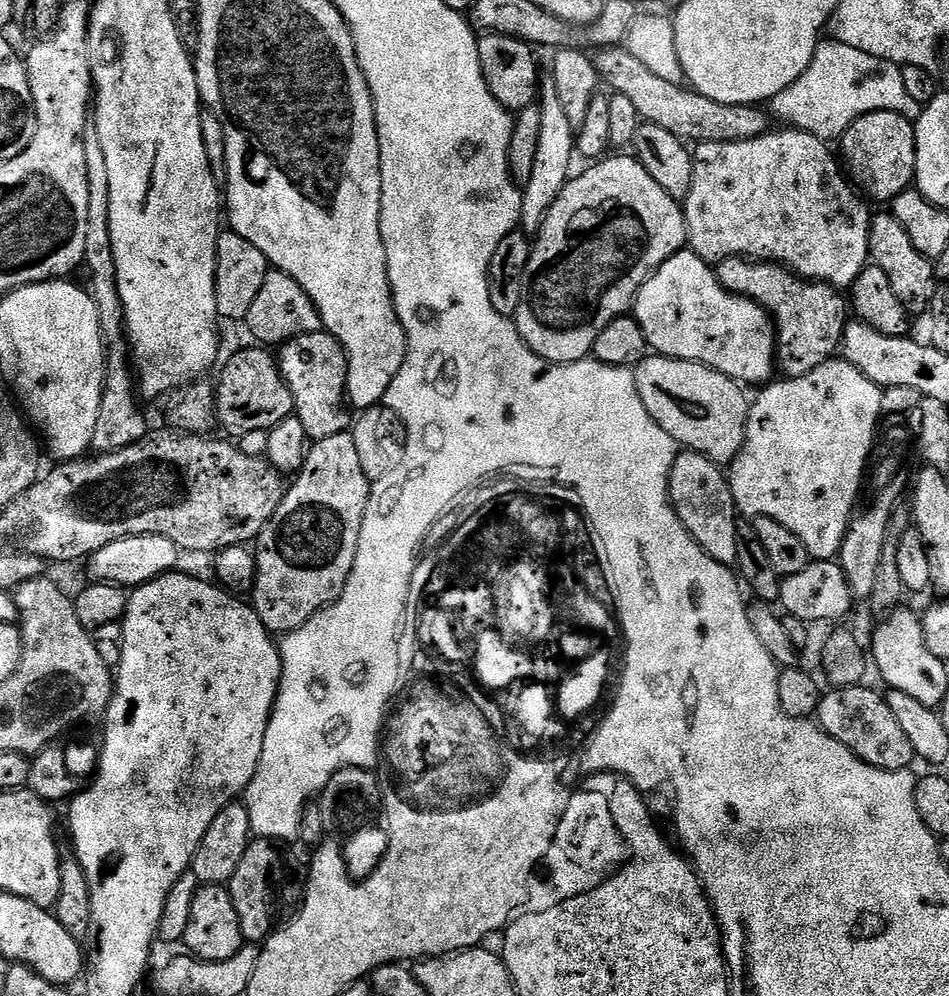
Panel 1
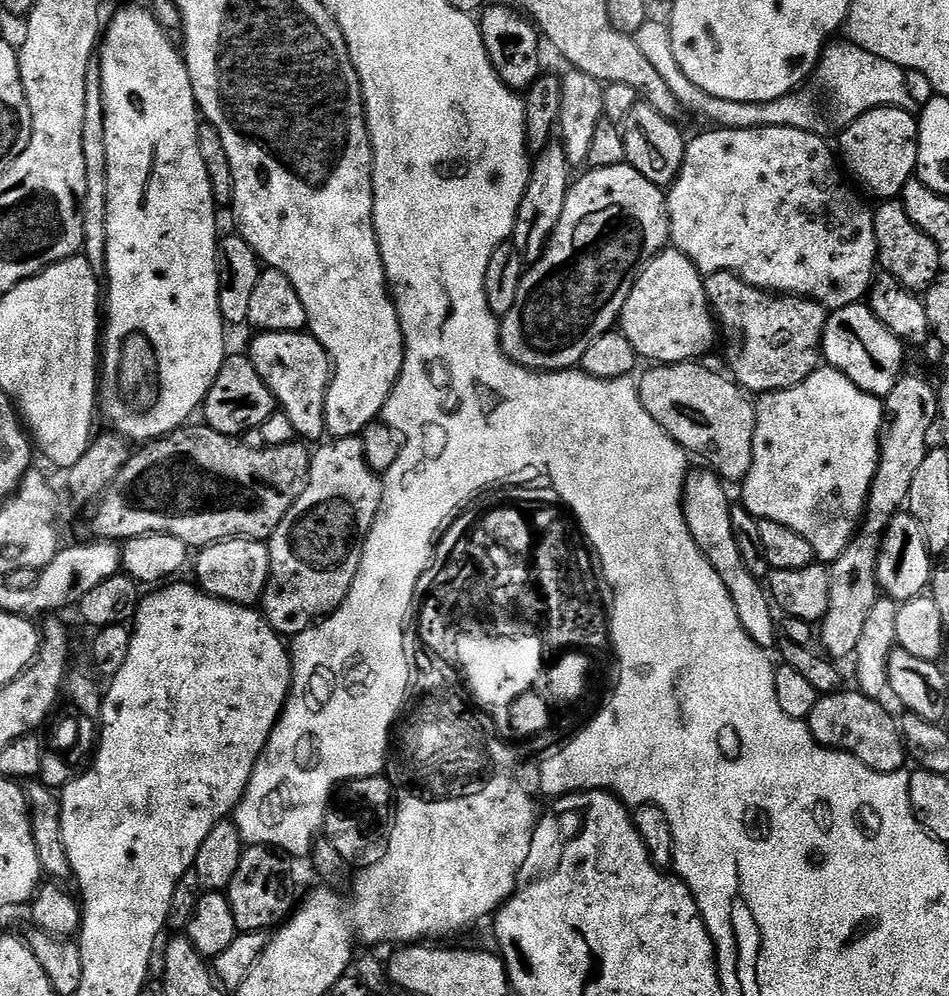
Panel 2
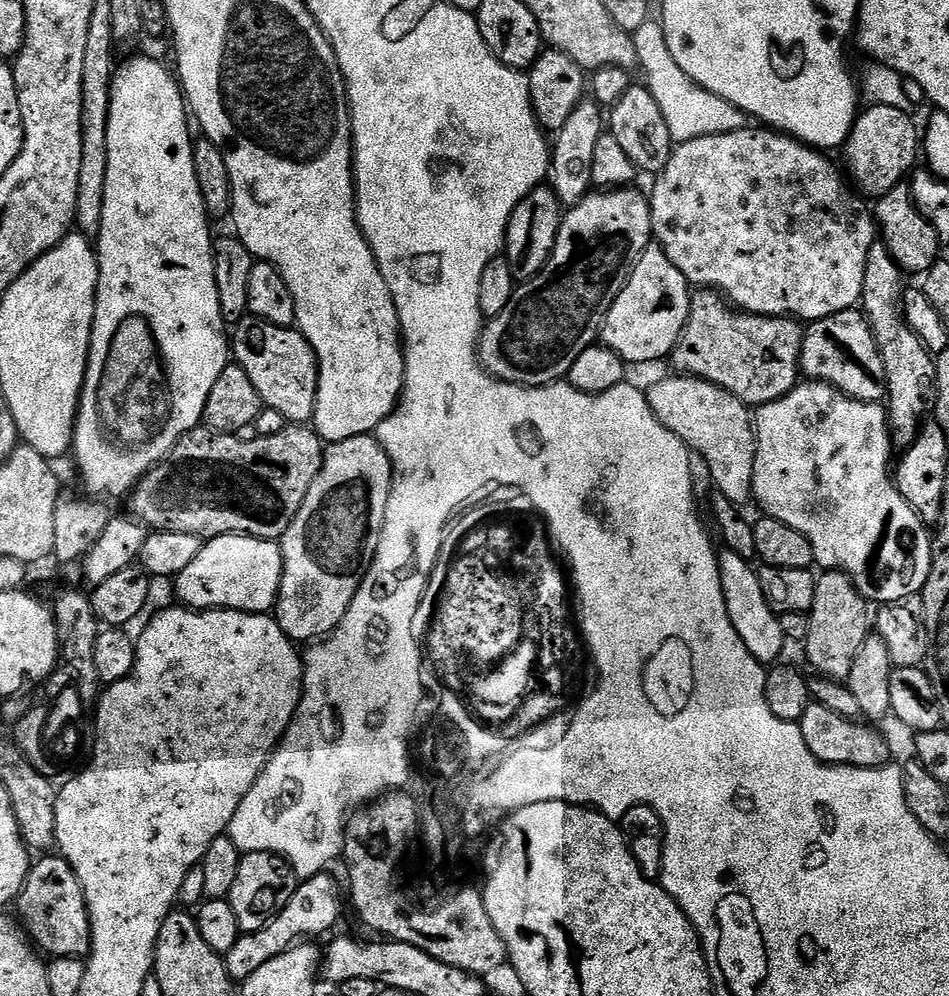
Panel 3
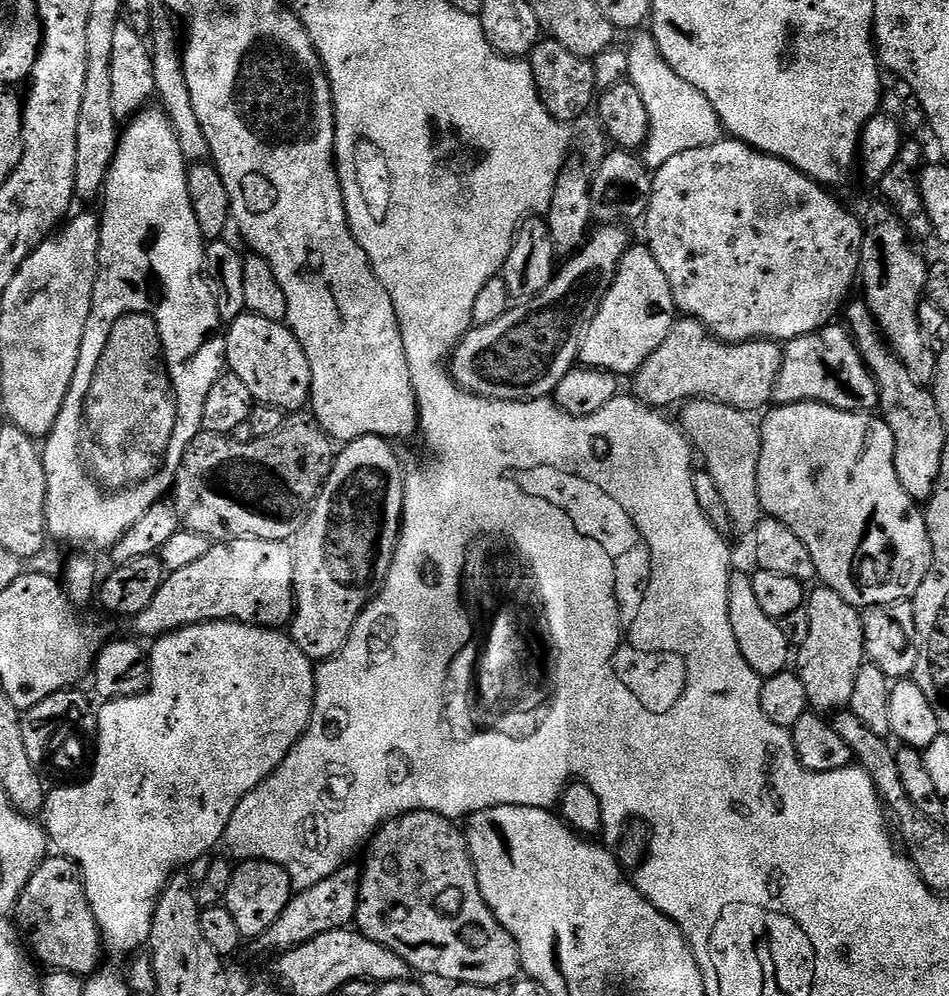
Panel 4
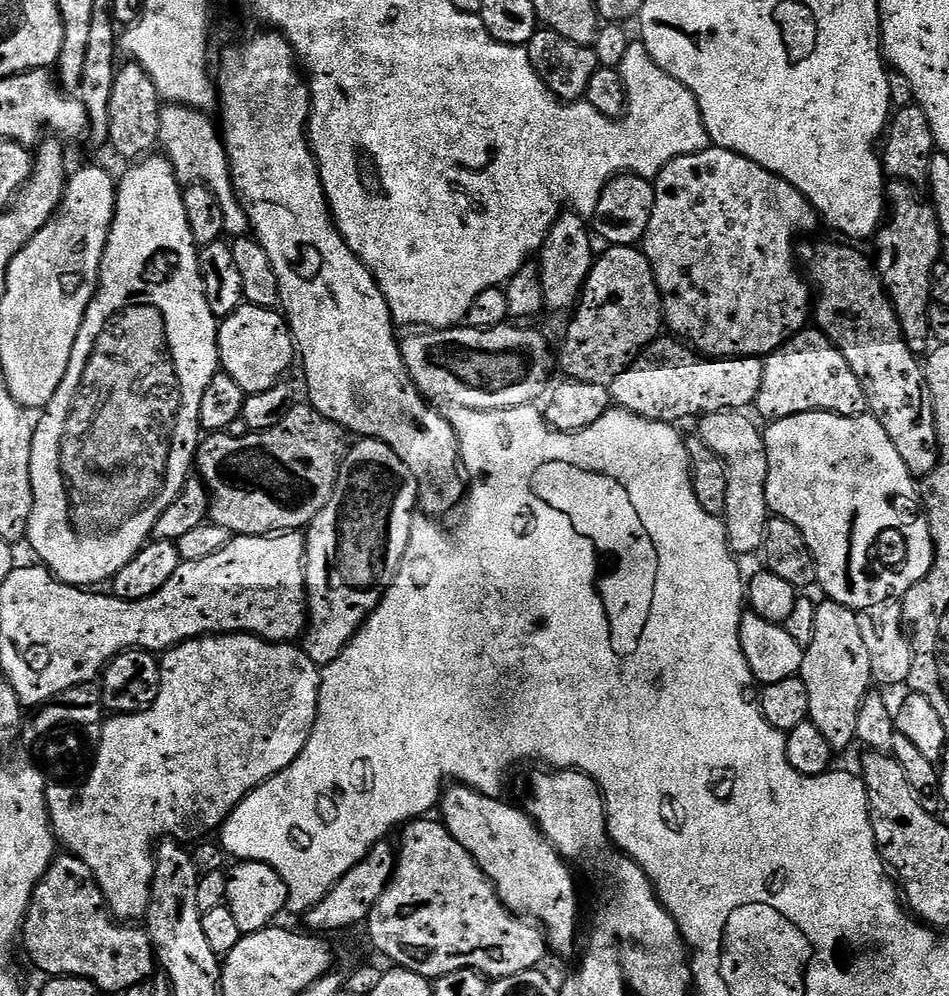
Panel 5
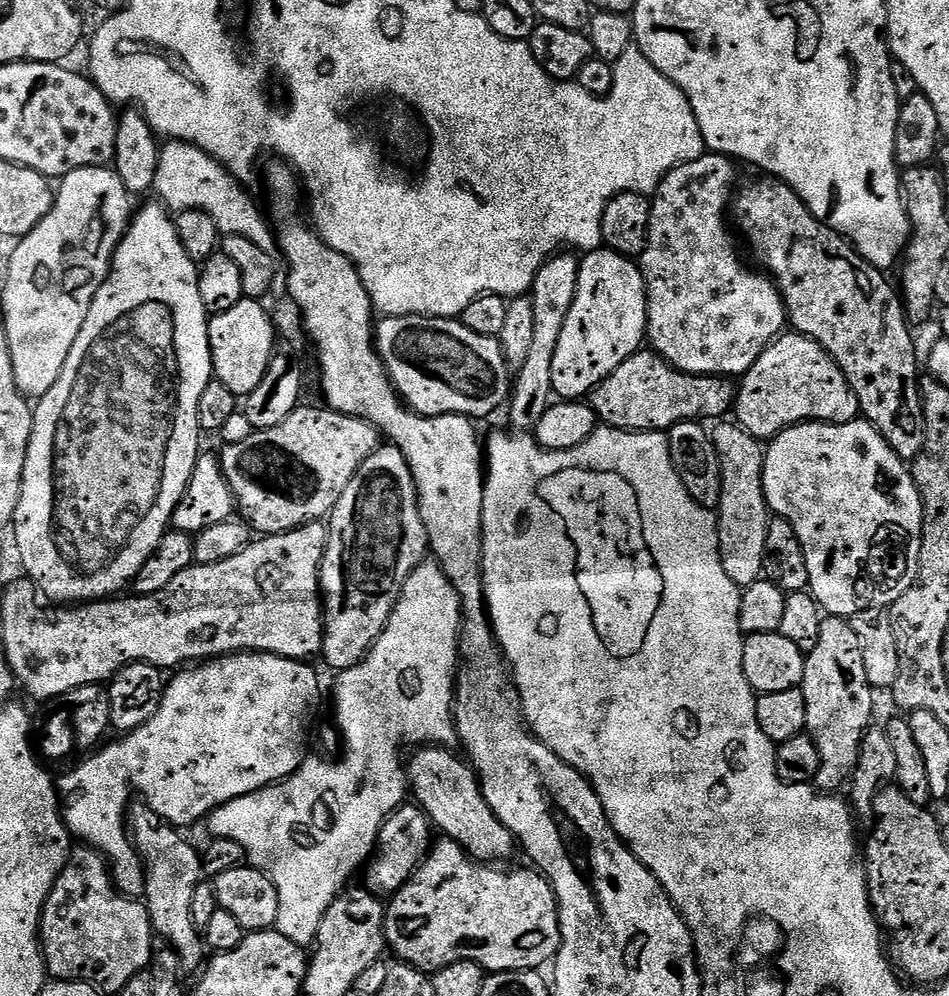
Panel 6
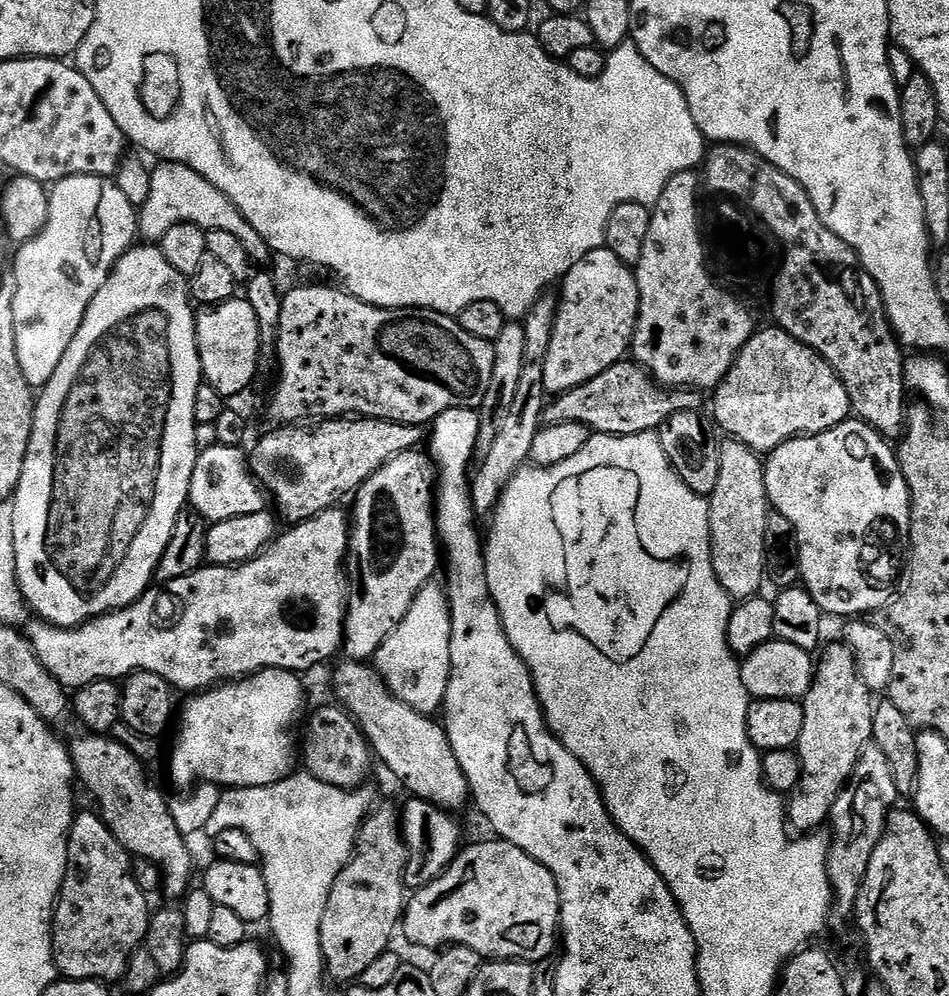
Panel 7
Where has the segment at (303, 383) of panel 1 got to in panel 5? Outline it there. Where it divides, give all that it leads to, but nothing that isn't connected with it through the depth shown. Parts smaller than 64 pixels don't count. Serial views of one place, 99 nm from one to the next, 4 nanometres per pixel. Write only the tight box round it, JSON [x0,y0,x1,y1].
[218,302,297,394]

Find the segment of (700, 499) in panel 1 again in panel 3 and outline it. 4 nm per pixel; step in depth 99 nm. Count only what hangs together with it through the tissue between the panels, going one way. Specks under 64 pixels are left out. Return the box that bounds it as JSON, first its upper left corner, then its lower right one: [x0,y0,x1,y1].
[719,550,786,666]

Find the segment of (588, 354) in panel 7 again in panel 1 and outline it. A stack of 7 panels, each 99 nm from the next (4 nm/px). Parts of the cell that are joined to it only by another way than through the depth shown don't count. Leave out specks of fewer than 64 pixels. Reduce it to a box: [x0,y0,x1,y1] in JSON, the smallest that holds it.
[634,250,778,386]

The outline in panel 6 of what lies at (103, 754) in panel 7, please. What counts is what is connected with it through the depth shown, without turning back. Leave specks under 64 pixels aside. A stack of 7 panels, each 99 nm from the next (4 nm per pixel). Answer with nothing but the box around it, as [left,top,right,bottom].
[130,803,206,969]

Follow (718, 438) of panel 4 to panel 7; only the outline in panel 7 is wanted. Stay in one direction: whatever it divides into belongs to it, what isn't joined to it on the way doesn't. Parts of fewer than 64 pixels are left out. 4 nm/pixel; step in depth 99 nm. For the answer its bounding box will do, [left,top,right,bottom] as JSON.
[708,438,770,601]

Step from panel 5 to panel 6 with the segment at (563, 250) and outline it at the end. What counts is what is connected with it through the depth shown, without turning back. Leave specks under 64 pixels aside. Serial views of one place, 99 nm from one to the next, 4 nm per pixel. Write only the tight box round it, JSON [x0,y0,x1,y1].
[507,250,580,430]

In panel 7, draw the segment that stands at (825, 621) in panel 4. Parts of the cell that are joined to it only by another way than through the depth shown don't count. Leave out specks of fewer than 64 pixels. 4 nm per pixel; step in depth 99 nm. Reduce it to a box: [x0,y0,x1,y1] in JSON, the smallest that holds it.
[786,642,874,834]

